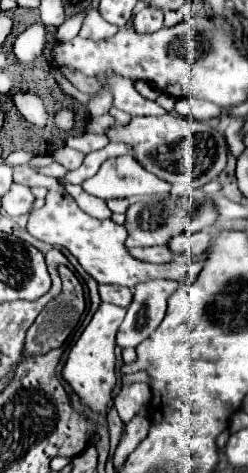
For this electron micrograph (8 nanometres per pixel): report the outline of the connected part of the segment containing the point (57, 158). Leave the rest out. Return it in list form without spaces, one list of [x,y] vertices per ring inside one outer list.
[[[63,147],[52,154],[52,158],[55,162],[62,166],[74,170],[83,162],[84,154],[69,147]]]

